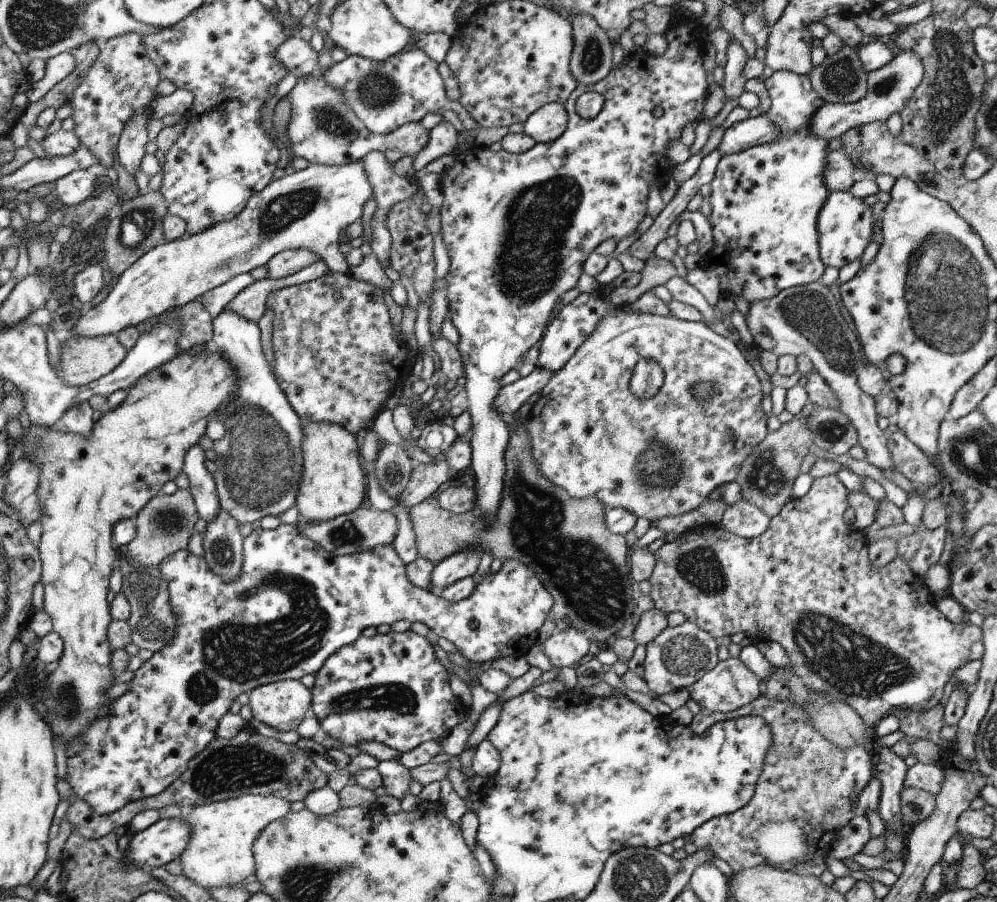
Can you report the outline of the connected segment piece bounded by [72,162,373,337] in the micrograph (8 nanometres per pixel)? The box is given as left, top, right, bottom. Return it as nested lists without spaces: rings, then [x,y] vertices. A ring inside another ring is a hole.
[[[362,162],[347,165],[310,165],[301,171],[289,170],[288,175],[271,182],[266,189],[256,193],[247,202],[242,213],[230,221],[219,222],[202,233],[186,234],[173,241],[160,242],[143,254],[130,268],[117,276],[116,284],[106,299],[95,308],[84,308],[81,317],[72,329],[73,336],[95,337],[115,335],[127,326],[136,326],[150,317],[158,317],[168,311],[200,299],[204,292],[228,282],[238,274],[244,274],[265,266],[278,253],[292,249],[308,249],[334,273],[350,273],[347,257],[340,253],[339,233],[352,222],[361,220],[363,206],[373,197],[373,188]]]

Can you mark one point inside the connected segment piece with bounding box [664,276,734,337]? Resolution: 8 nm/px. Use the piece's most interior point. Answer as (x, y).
(684, 292)

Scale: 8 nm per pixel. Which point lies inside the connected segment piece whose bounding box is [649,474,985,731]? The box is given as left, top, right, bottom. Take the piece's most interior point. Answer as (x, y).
(873, 638)

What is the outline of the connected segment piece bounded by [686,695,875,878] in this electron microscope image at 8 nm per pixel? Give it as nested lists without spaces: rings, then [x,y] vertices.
[[[760,695],[743,707],[727,713],[713,712],[709,716],[702,713],[693,715],[690,726],[696,734],[706,732],[713,724],[746,715],[762,715],[773,732],[773,741],[765,758],[756,792],[751,801],[736,812],[720,815],[695,828],[686,840],[692,842],[698,850],[711,851],[714,857],[728,862],[734,873],[756,865],[770,865],[783,871],[790,871],[803,877],[819,878],[828,868],[828,852],[832,841],[854,817],[858,808],[852,801],[858,801],[861,792],[869,785],[874,776],[874,753],[862,744],[851,749],[840,750],[825,736],[811,726],[809,714],[792,697],[783,701],[771,701]]]

